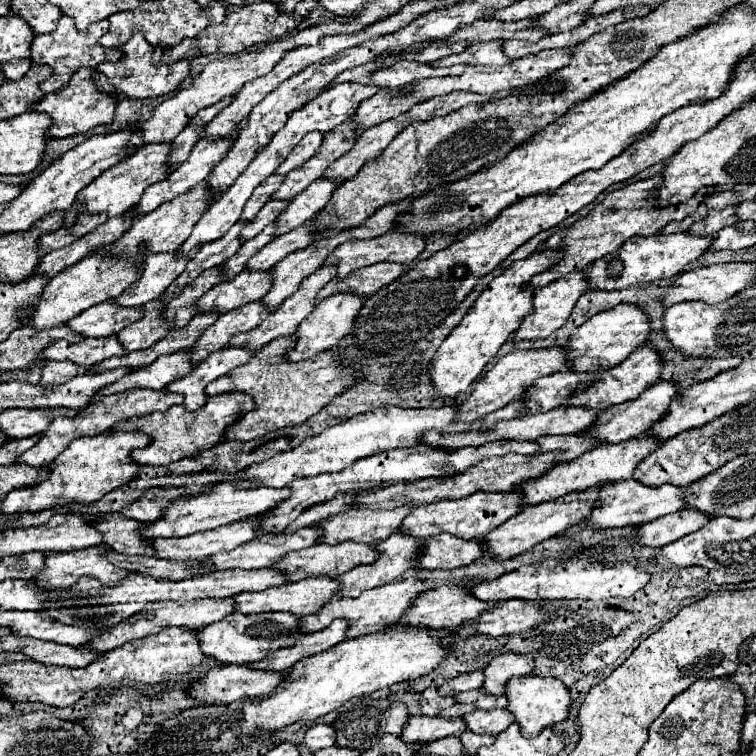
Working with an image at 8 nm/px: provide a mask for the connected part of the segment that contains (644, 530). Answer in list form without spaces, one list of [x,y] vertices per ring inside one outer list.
[[[680,509],[672,515],[658,517],[656,521],[646,521],[636,525],[636,537],[640,545],[646,547],[664,547],[688,533],[698,531],[702,525],[706,525],[710,519],[708,515],[694,511],[694,509]]]

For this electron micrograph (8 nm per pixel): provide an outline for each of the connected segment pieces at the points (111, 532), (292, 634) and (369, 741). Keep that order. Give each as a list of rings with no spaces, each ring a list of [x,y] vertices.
[[[118,513],[96,515],[92,527],[104,535],[104,543],[122,555],[152,555],[152,549],[146,547],[146,539],[136,533],[140,523],[134,519],[124,519]]]
[[[232,613],[220,619],[220,623],[202,627],[196,635],[198,635],[200,651],[206,657],[218,659],[224,665],[246,665],[252,661],[260,661],[268,653],[278,651],[280,647],[288,647],[298,639],[302,639],[304,635],[298,633],[298,627],[300,627],[298,617],[288,613],[260,613],[260,615]]]
[[[366,697],[366,701],[354,703],[354,707],[352,707],[350,711],[340,713],[338,719],[332,723],[332,727],[336,729],[336,745],[340,745],[340,747],[350,747],[350,749],[358,749],[358,751],[366,751],[368,747],[376,745],[376,741],[378,741],[384,733],[400,735],[404,723],[408,723],[408,717],[410,717],[410,715],[408,715],[406,703],[402,703],[402,701]]]

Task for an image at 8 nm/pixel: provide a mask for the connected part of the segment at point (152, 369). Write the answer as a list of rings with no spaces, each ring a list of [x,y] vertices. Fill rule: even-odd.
[[[192,349],[164,355],[164,357],[156,359],[152,365],[132,371],[132,373],[124,375],[120,381],[104,387],[98,395],[112,395],[112,393],[128,391],[128,389],[138,389],[138,387],[160,391],[168,383],[172,383],[172,381],[184,377],[188,371],[192,371],[194,363],[192,363],[190,355],[192,355]]]

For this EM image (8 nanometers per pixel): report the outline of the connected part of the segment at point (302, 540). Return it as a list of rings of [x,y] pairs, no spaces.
[[[314,527],[298,529],[292,535],[264,533],[264,535],[260,535],[260,539],[252,539],[252,543],[244,543],[232,551],[222,551],[222,553],[210,555],[208,559],[212,561],[212,565],[216,569],[230,569],[230,567],[262,569],[262,567],[270,567],[274,561],[278,561],[288,551],[312,547],[314,543],[318,543],[320,535],[322,535],[322,531],[314,529]]]

